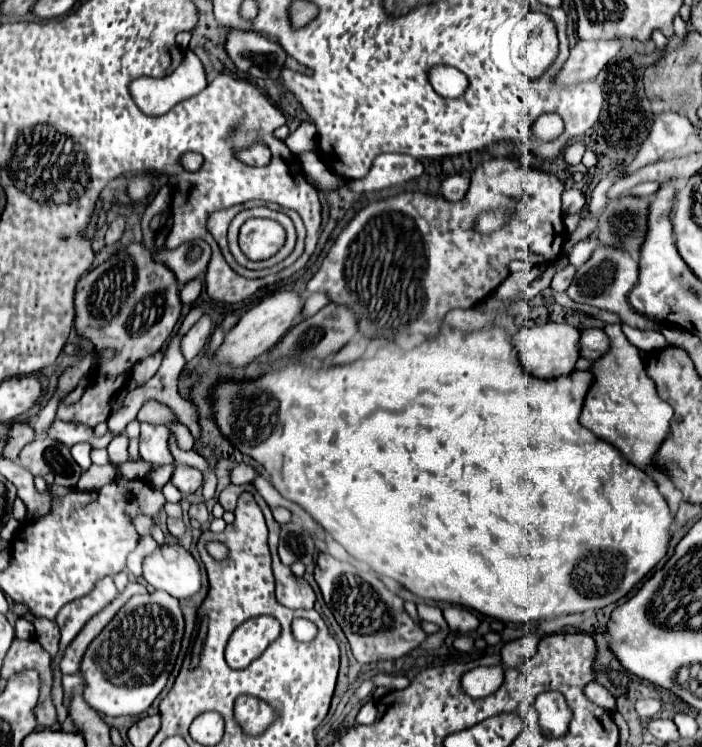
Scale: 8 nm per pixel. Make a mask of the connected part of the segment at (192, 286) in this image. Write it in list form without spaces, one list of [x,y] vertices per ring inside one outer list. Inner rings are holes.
[[[195,278],[195,280],[187,282],[187,284],[181,288],[181,300],[183,300],[185,304],[193,304],[193,302],[197,300],[199,292],[201,292],[201,280]]]

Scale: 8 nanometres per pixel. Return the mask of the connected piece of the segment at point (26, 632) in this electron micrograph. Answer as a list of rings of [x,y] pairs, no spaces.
[[[19,618],[15,625],[15,635],[21,640],[32,640],[35,638],[35,628],[24,618]]]

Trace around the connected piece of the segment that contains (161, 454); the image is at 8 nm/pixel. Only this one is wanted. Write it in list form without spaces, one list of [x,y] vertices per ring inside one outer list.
[[[141,424],[141,440],[139,440],[139,452],[141,458],[161,466],[161,464],[173,464],[173,456],[167,448],[169,430],[167,426],[153,426],[153,424]]]

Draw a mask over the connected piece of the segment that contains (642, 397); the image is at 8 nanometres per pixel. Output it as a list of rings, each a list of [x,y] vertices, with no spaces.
[[[607,324],[605,332],[611,338],[611,350],[593,364],[591,372],[595,374],[595,382],[587,392],[579,422],[595,436],[613,444],[633,466],[651,476],[667,476],[667,470],[655,462],[655,450],[659,450],[659,442],[667,438],[667,430],[671,430],[669,420],[673,410],[655,394],[655,382],[645,374],[639,350],[625,338],[621,326]]]

